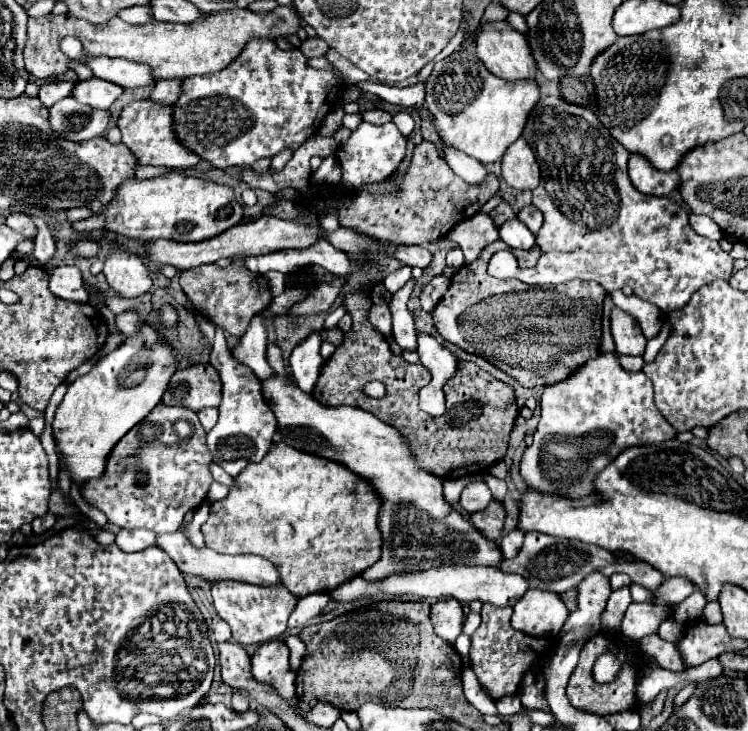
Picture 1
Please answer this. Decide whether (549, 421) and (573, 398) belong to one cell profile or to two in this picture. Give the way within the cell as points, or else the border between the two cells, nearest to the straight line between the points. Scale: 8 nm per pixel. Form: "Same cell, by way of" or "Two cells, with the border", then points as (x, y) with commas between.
Same cell, by way of (565, 419)

